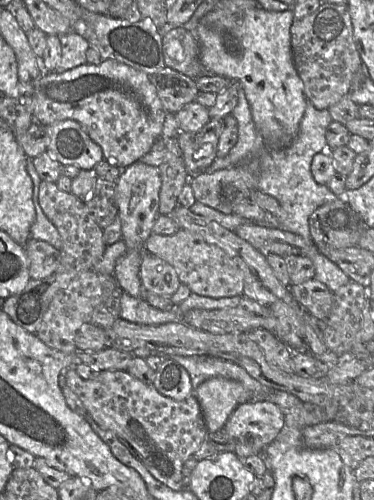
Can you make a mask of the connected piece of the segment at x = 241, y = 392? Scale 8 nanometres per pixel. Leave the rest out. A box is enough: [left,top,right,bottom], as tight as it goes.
[193,377,264,433]

